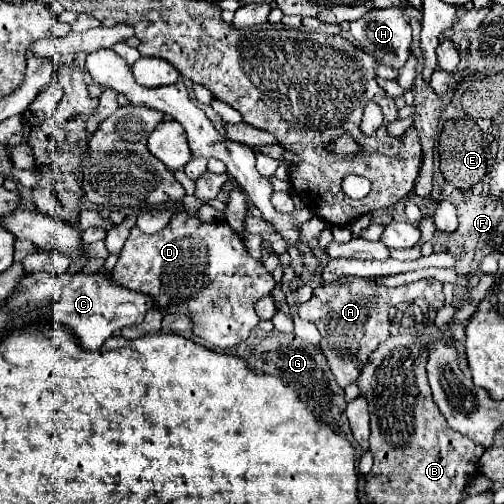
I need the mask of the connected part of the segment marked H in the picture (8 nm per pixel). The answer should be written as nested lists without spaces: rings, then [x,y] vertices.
[[[379,9],[375,13],[369,13],[359,21],[351,23],[351,33],[359,43],[359,47],[369,55],[373,55],[379,63],[393,67],[395,71],[405,67],[411,47],[411,25],[405,21],[401,9]]]

